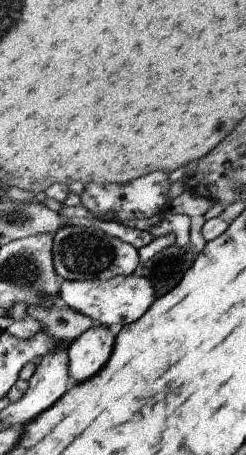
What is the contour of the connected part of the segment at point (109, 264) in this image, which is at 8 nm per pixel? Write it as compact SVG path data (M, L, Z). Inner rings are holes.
M85 226L60 227L52 235L51 255L54 272L61 281L106 280L111 276L126 276L135 273L141 265L137 250L131 245Z

